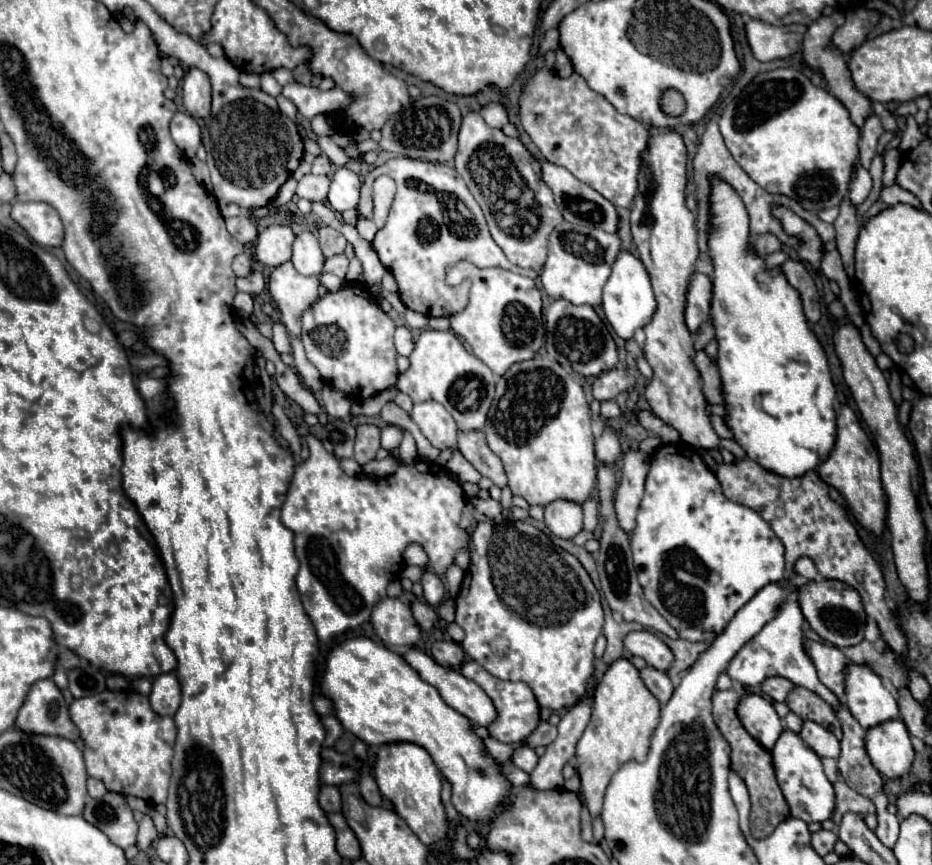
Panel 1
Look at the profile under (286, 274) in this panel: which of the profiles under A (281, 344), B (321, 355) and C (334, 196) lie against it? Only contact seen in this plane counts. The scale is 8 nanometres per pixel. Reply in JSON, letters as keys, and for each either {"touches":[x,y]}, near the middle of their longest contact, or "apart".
{"A":{"touches":[285,327]},"B":{"touches":[301,316]},"C":"apart"}

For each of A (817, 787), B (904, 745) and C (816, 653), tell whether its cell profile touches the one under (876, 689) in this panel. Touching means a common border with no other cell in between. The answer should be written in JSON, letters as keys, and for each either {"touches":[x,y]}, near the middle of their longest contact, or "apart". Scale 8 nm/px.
{"A":"apart","B":{"touches":[882,722]},"C":{"touches":[843,681]}}

